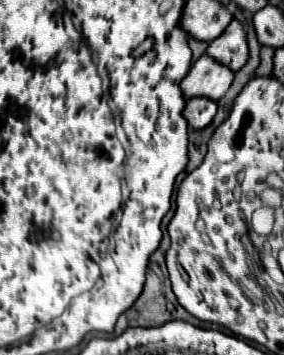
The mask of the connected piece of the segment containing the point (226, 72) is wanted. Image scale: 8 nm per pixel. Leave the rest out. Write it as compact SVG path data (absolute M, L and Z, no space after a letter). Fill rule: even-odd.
M203 53L191 67L189 75L183 79L181 89L187 97L209 97L219 101L233 81L233 71Z

